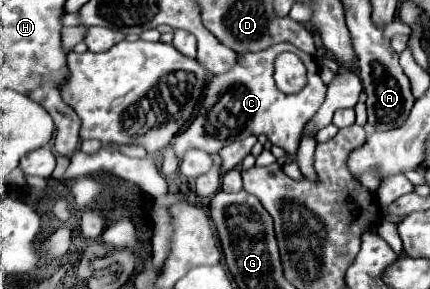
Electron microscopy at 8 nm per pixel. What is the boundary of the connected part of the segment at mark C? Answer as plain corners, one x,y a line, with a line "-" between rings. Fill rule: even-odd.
276,43
258,53
238,55
230,71
212,75
206,81
204,101
196,119
188,125
186,131
178,133
172,141
176,155
182,157
184,151
190,147
202,149
206,153
218,153
226,143
234,143
238,139
244,139
246,135
260,135
260,133
264,133
272,145
282,147
286,153
296,151
304,125
310,121
310,117
316,115
316,111
320,109
326,97
326,85
322,83
318,71
320,71
318,61
304,51
298,51
292,43
-
282,51
296,53
308,69
308,83
300,93
284,95
274,85
272,63
274,63
274,57

